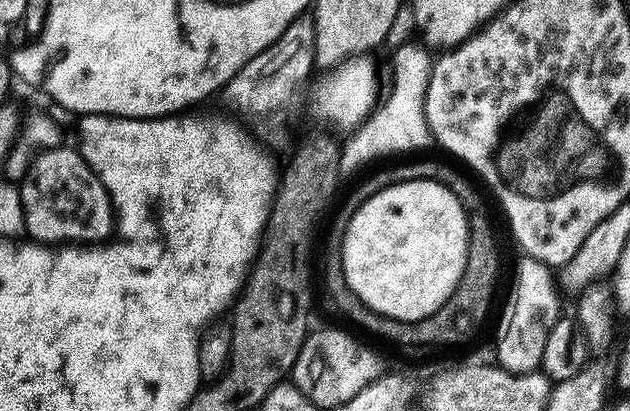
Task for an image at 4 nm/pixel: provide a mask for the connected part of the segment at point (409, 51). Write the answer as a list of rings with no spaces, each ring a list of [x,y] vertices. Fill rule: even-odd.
[[[406,45],[400,48],[392,59],[394,67],[394,83],[390,91],[390,97],[378,107],[372,114],[358,127],[355,133],[349,138],[351,139],[344,147],[344,152],[339,152],[338,167],[341,172],[352,175],[359,169],[360,163],[368,163],[371,159],[380,159],[383,155],[392,155],[402,151],[410,151],[412,149],[422,149],[429,144],[433,144],[432,131],[429,129],[429,123],[425,119],[424,103],[425,93],[428,88],[429,74],[424,70],[416,69],[416,65],[427,66],[430,59],[427,59],[429,52],[423,47],[414,47]]]

